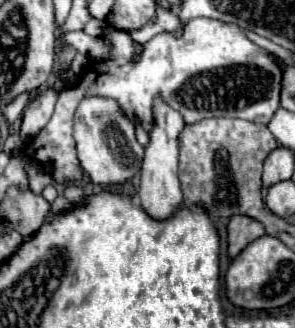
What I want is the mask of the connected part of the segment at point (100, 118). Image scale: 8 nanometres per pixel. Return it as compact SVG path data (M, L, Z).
M85 96L79 102L73 120L73 136L77 144L77 158L81 168L89 174L93 184L119 184L133 178L141 170L143 148L135 140L133 124L115 100L101 96Z

